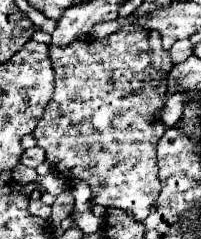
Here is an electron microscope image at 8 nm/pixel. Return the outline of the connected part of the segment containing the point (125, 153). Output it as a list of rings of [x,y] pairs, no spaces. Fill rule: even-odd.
[[[138,25],[122,27],[104,39],[86,39],[68,47],[48,47],[52,69],[56,73],[56,89],[40,123],[34,129],[36,145],[46,151],[48,163],[64,179],[84,179],[92,187],[92,197],[98,205],[118,207],[144,221],[156,205],[160,183],[156,167],[156,143],[164,135],[164,127],[154,121],[154,113],[166,99],[166,73],[172,67],[170,53],[162,47],[158,31],[148,31]]]

